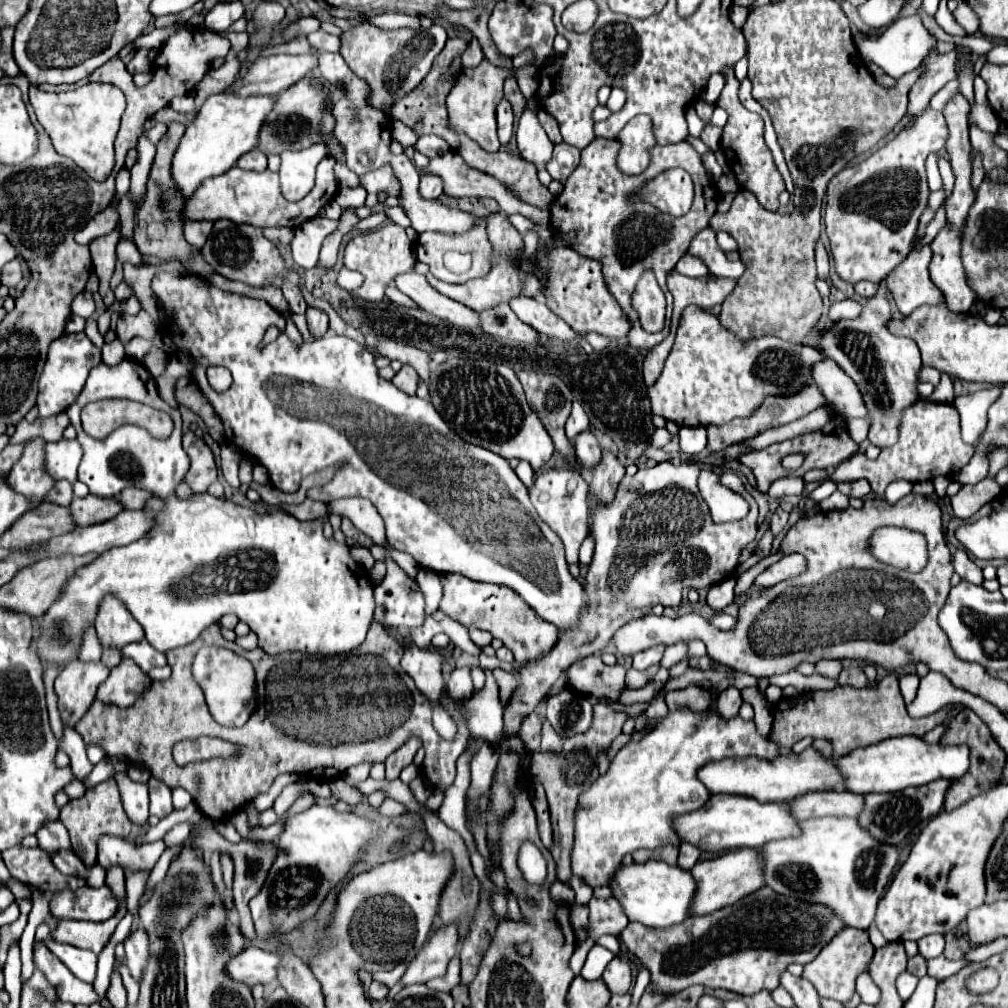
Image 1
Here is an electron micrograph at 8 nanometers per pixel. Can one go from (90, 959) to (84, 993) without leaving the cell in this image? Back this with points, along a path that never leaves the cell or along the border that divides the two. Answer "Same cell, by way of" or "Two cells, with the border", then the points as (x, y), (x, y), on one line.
Two cells, with the border (46, 943), (48, 950), (55, 954), (76, 978), (92, 985)

